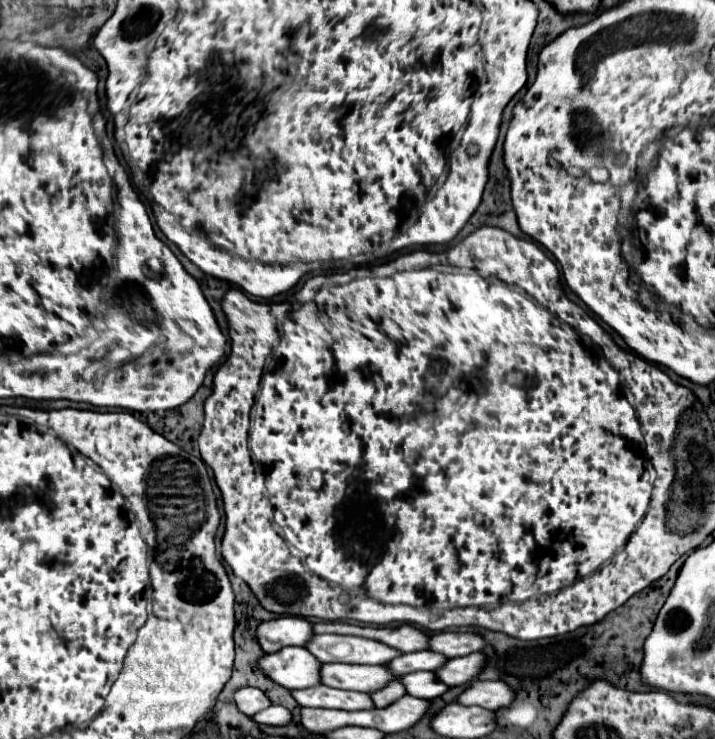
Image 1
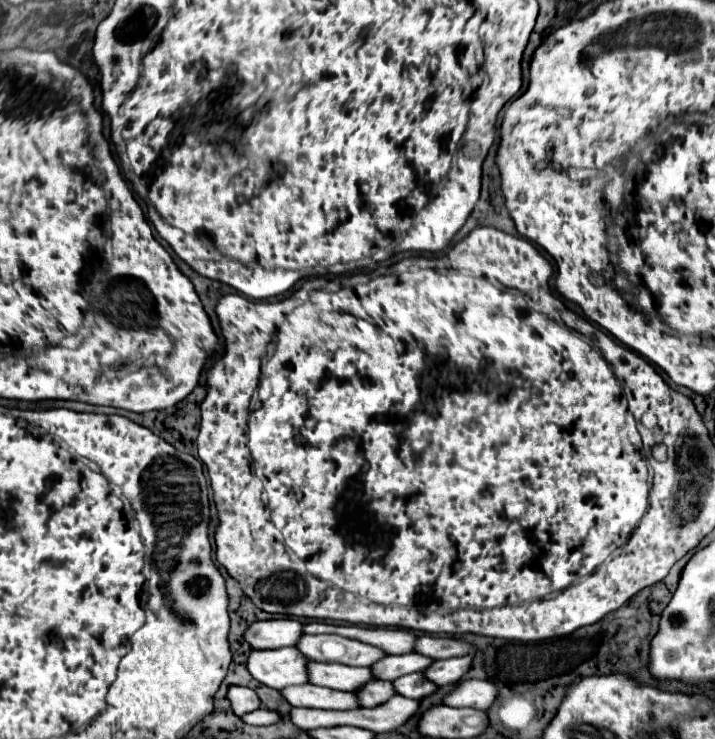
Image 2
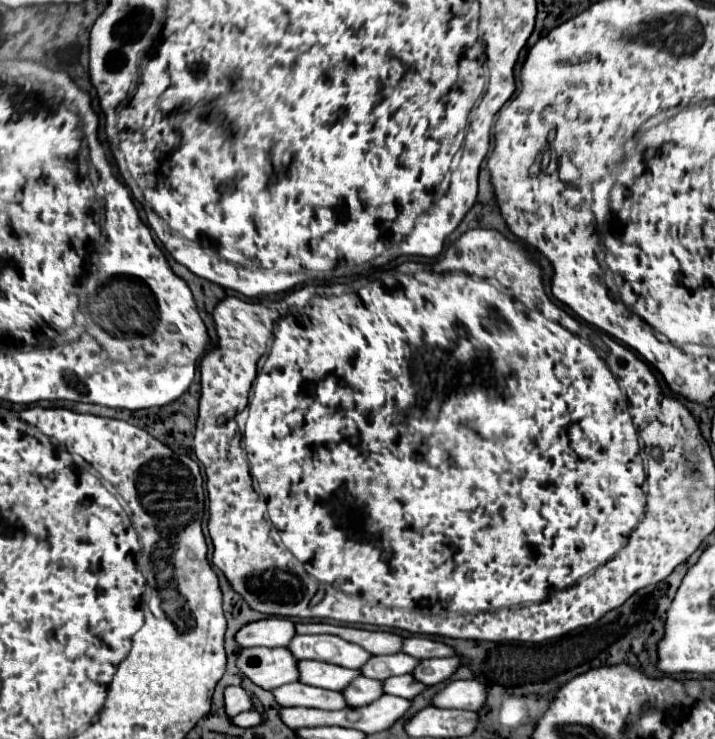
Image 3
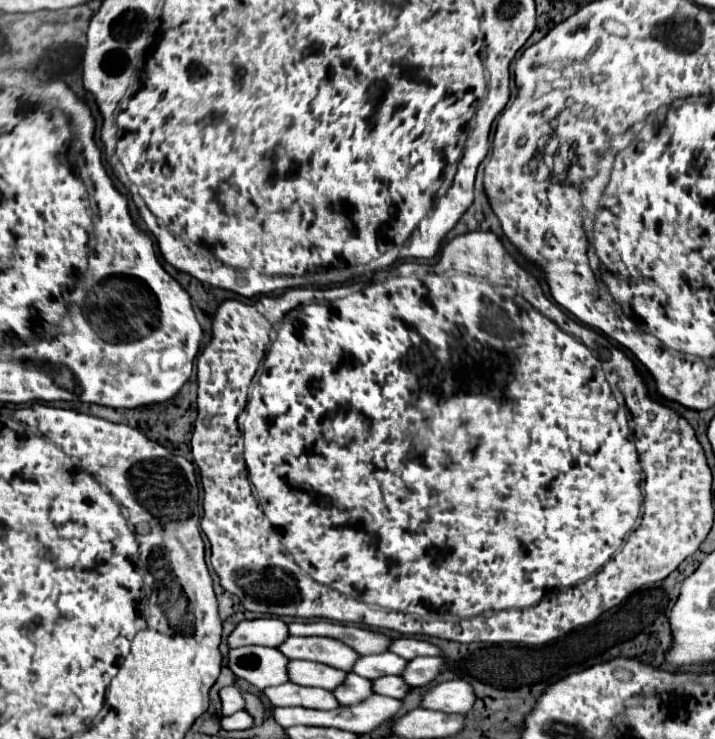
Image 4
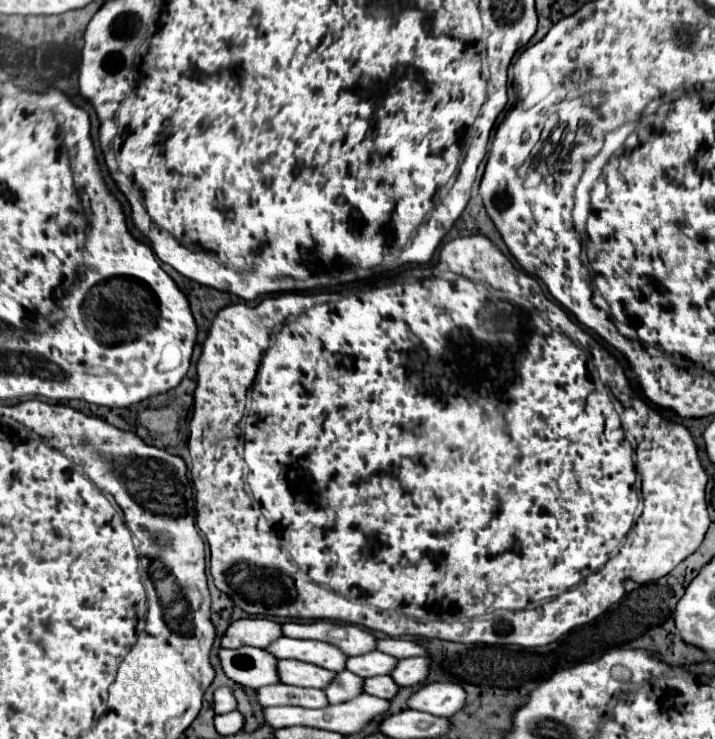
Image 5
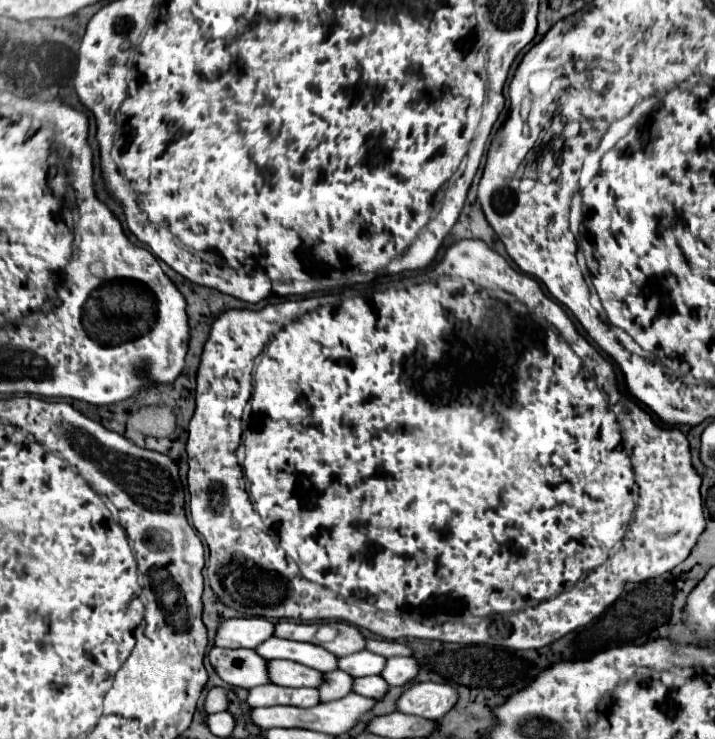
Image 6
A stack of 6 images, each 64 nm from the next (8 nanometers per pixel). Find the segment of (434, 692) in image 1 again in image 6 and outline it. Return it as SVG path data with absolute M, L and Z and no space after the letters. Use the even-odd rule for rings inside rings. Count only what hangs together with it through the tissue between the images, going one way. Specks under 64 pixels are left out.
M364 676L364 678L356 678L354 680L354 692L368 696L368 698L384 698L386 692L390 690L388 684L384 684L382 676Z

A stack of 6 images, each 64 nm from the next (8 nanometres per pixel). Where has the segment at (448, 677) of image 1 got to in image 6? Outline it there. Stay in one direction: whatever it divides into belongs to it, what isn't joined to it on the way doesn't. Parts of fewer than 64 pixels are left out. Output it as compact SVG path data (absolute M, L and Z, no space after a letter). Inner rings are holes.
M388 658L384 672L380 674L390 686L404 686L416 680L420 664L416 658Z

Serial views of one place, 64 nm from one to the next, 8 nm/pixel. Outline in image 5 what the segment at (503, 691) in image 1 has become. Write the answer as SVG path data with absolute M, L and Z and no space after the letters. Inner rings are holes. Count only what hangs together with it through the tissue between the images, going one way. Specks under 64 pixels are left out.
M432 682L424 684L410 696L408 706L412 710L430 712L436 716L454 716L466 704L466 690L458 682ZM422 708L458 708L458 710L422 710Z

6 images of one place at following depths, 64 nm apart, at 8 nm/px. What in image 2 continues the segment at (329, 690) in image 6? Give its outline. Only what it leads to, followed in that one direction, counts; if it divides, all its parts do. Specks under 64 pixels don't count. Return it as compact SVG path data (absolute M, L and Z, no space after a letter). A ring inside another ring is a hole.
M374 680L370 684L366 684L364 688L360 688L358 692L360 696L360 704L366 708L376 708L380 704L384 704L384 700L392 698L396 694L396 690L392 688L392 682L386 680Z

